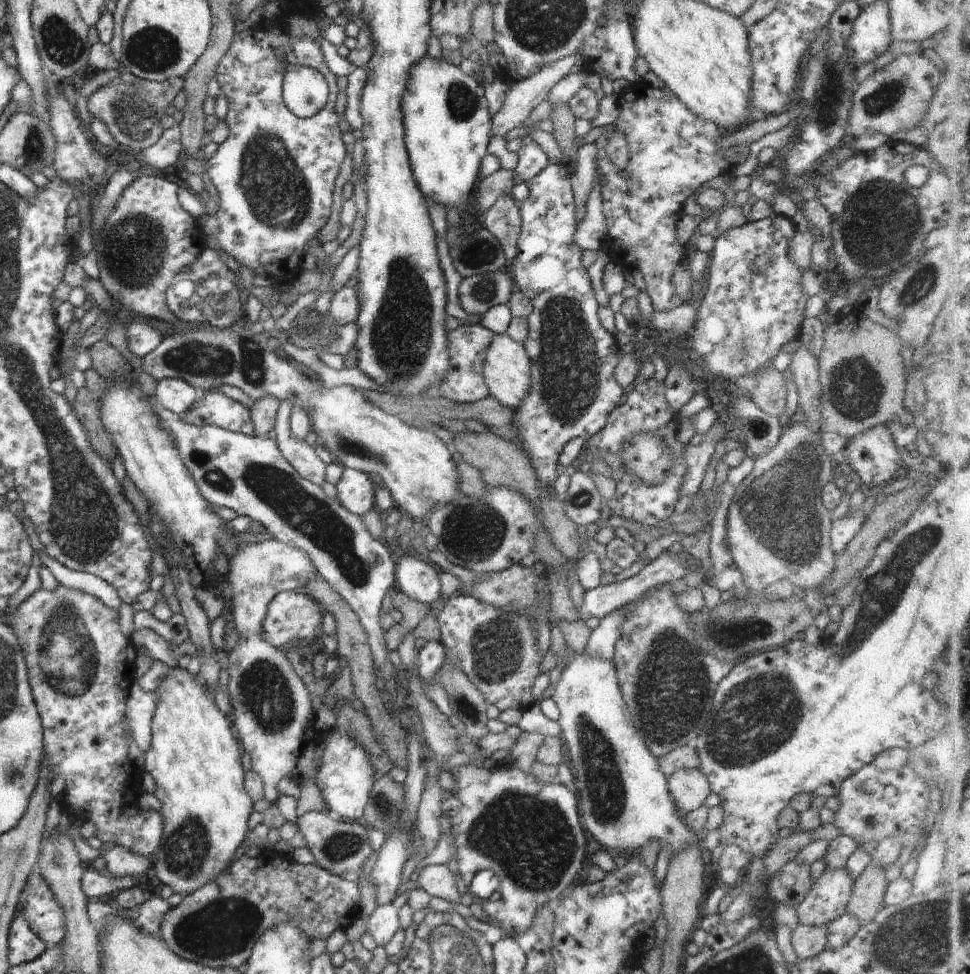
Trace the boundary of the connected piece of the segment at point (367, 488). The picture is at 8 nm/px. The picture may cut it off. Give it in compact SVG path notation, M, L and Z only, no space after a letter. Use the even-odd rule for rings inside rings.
M345 467L335 487L336 500L352 514L362 515L376 508L375 491L368 474Z

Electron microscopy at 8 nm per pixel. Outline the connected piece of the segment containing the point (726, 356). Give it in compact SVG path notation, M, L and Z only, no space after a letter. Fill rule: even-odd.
M772 210L765 219L714 233L715 245L709 263L708 290L697 310L695 325L691 330L694 338L689 353L702 356L707 382L717 379L722 382L723 388L723 382L730 380L734 383L737 378L746 374L753 376L757 370L772 364L772 359L782 351L785 344L798 338L802 321L806 318L804 308L809 296L802 294L799 287L805 268L794 264L789 256L788 243L796 232L791 219ZM756 263L763 264L762 274L752 270Z

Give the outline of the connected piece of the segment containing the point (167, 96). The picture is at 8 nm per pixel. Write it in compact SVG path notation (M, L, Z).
M172 77L172 80L161 83L148 82L138 79L135 83L127 83L120 78L110 81L93 92L86 104L90 114L100 118L108 127L116 142L134 150L144 150L158 142L164 129L160 124L160 118L166 114L164 110L172 104L172 98L184 90L185 82L180 78Z

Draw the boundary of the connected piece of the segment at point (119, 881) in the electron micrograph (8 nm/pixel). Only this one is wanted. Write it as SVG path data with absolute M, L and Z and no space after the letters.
M86 868L81 876L81 887L85 896L106 896L114 890L125 891L138 887L139 882L133 876L114 877L105 872Z

